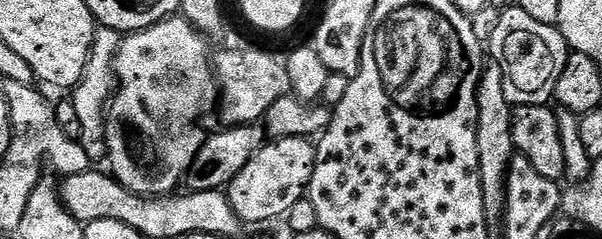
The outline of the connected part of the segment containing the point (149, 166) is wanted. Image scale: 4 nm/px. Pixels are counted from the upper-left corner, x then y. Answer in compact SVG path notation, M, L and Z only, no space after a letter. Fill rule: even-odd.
M183 17L164 19L144 31L134 31L123 36L115 62L118 90L108 105L105 127L107 158L112 161L111 174L126 189L149 197L170 195L179 188L176 186L183 181L184 174L193 170L196 154L206 140L206 132L196 127L196 122L218 103L216 75L212 72L207 41L206 35Z

